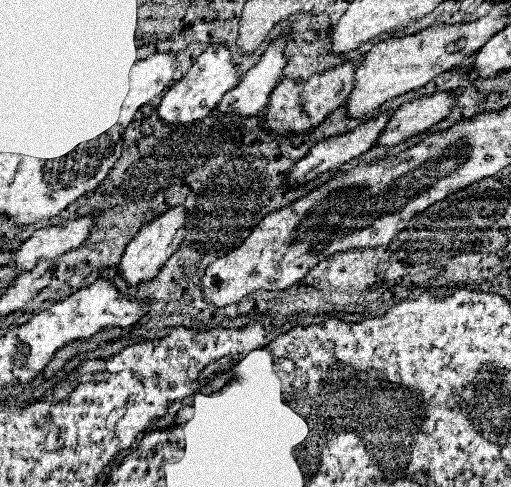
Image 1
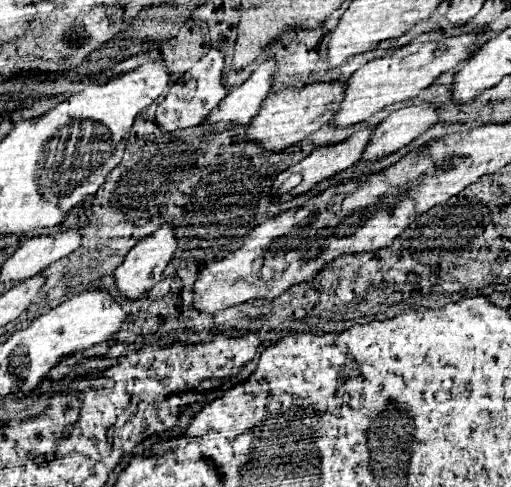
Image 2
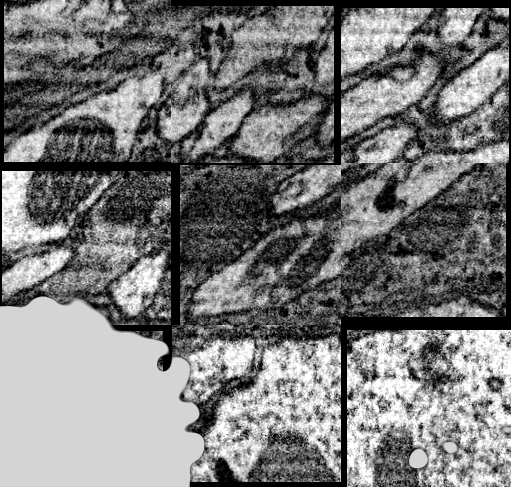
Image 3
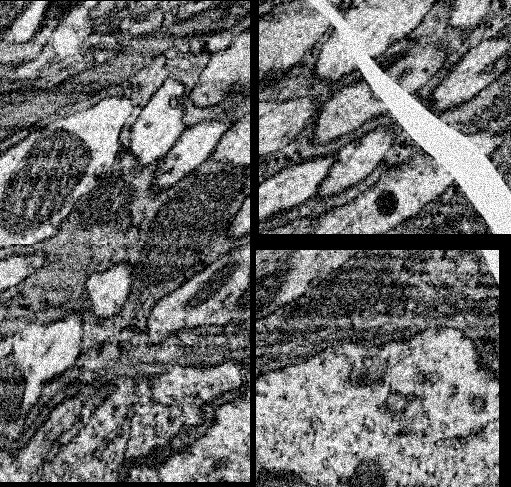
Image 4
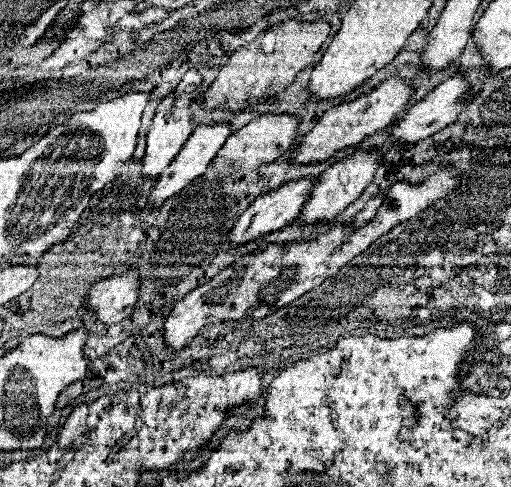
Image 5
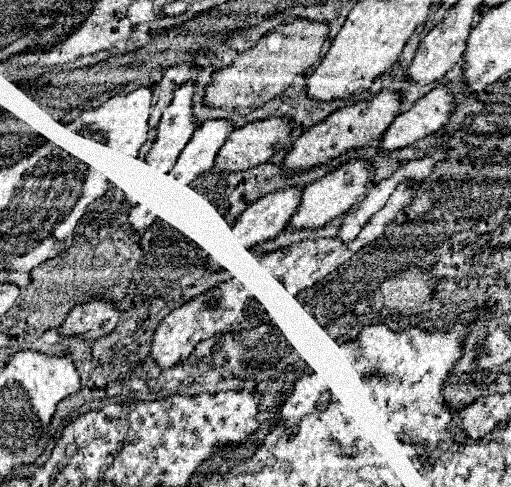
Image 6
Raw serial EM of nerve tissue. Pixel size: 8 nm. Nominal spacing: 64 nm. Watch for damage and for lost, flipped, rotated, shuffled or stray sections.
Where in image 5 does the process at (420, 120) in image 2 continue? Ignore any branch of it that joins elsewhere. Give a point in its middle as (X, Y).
(340, 185)

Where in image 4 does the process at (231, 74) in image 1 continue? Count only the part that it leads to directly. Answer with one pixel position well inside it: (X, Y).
(159, 126)

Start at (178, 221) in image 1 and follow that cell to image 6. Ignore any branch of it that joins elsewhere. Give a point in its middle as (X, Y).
(94, 320)

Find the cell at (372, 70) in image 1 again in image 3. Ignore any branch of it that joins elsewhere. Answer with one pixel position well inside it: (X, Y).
(376, 98)

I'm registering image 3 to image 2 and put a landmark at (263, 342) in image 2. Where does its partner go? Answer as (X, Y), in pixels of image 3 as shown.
(264, 336)

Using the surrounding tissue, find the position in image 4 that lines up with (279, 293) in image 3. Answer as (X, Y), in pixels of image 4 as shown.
(245, 301)

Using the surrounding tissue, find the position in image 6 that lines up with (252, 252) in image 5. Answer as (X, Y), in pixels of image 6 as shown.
(261, 242)

